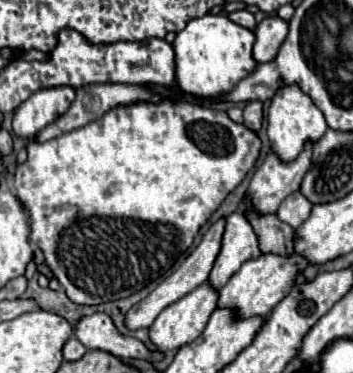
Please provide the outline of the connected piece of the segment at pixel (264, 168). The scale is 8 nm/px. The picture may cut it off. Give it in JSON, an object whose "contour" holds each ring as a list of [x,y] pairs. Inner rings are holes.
{"contour":[[[305,142],[303,152],[291,162],[283,162],[273,148],[269,150],[265,162],[255,170],[247,190],[259,212],[277,212],[281,200],[299,190],[305,172],[311,166],[311,154],[313,142]]]}

